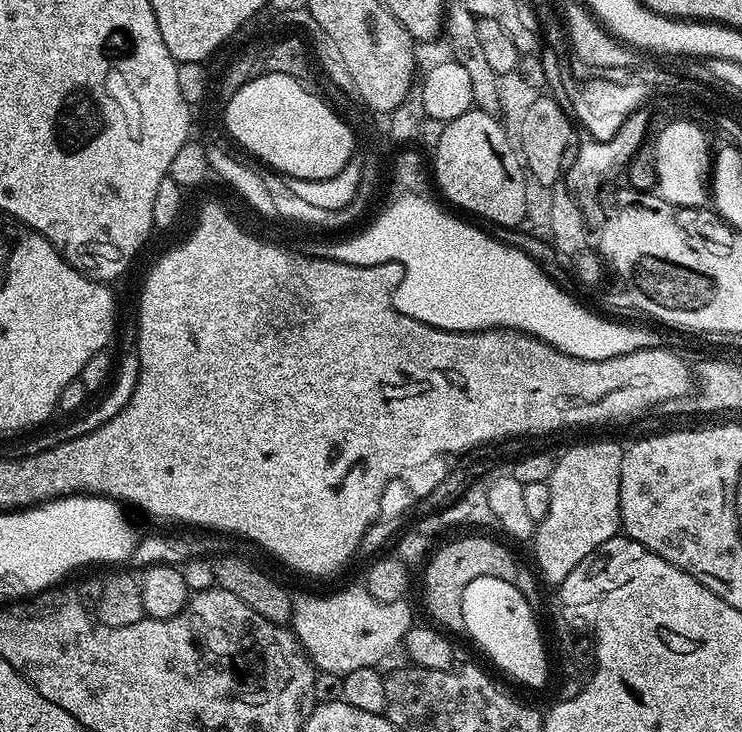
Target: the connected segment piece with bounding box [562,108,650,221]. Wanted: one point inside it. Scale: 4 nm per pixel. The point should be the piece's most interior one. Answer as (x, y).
(596, 162)

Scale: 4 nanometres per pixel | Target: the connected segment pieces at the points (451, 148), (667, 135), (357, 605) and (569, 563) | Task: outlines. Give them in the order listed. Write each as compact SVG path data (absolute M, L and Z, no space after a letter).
M471 110L445 123L440 128L436 157L430 160L430 168L443 199L457 204L461 213L473 212L488 220L489 225L515 228L525 223L530 180L513 137L512 140L508 137L509 129L496 119L493 113Z
M674 120L659 132L654 142L654 150L657 194L668 203L678 207L703 209L710 200L710 177L712 174L712 148L708 146L705 132L694 122Z
M363 586L344 588L333 596L299 596L292 602L291 631L295 632L297 640L304 647L308 659L321 672L345 676L350 670L377 667L383 656L391 654L403 641L404 636L414 625L412 612L407 608L404 600L398 602L378 602Z
M600 440L597 444L576 444L561 454L552 465L550 486L550 510L536 526L536 564L546 583L558 586L602 542L614 538L620 526L620 467L624 448L612 440Z

